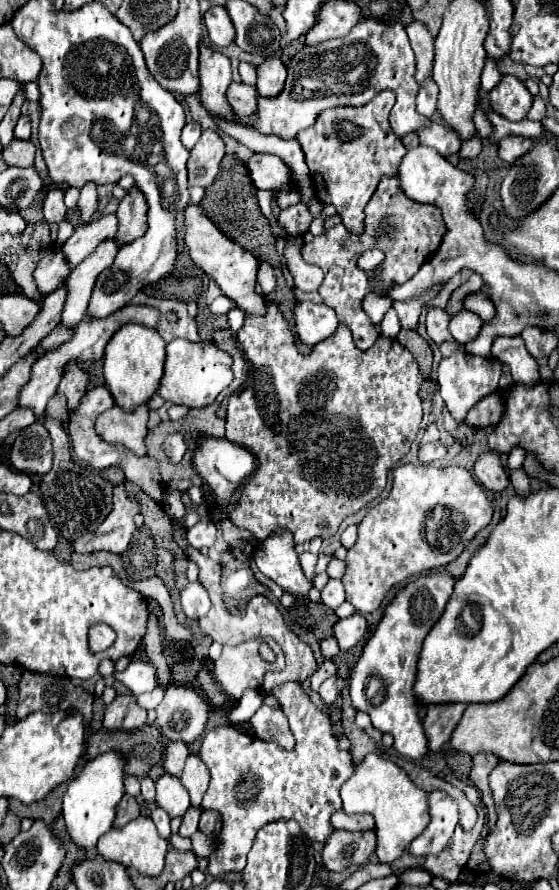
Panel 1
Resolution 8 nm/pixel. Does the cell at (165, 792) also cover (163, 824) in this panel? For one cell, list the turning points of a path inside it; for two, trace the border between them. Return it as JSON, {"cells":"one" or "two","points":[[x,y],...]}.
{"cells":"two","points":[[157,806],[161,806],[164,810],[166,810],[166,812],[168,812],[168,814],[171,816],[171,818]]}

